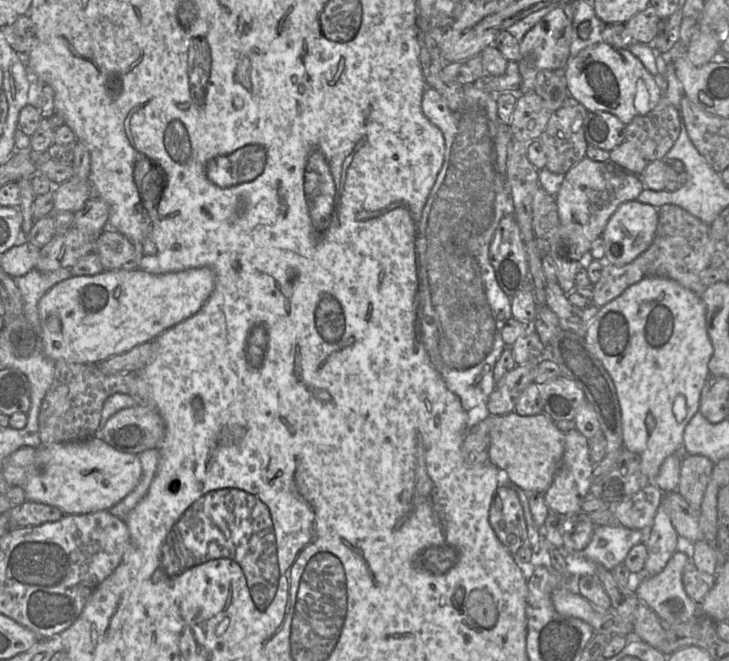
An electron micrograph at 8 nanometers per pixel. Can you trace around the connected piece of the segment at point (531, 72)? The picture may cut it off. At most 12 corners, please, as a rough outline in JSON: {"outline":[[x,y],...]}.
{"outline":[[573,3],[546,14],[520,41],[519,93],[571,57]]}

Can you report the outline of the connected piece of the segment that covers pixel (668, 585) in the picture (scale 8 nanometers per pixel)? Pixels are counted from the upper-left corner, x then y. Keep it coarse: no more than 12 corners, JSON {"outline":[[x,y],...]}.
{"outline":[[689,550],[642,579],[636,596],[666,627],[686,623],[699,605],[682,582]]}

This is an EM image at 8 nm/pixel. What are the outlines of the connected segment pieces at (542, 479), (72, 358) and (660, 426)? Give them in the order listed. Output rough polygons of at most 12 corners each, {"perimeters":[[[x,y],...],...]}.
{"perimeters":[[[544,413],[488,416],[489,463],[545,493],[565,433]],[[208,267],[72,276],[38,303],[54,362],[99,364],[210,297]],[[646,277],[584,339],[648,484],[682,450],[713,345],[701,297]]]}

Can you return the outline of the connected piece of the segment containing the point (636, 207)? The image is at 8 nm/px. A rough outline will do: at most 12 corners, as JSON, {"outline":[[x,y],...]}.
{"outline":[[622,203],[603,233],[604,262],[624,266],[653,242],[658,209]]}

